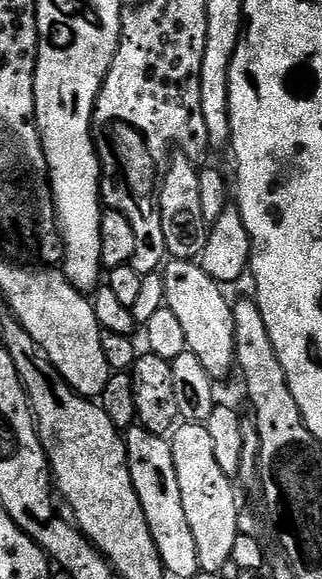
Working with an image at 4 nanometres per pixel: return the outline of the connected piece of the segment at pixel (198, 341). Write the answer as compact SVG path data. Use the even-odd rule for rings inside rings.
M174 259L163 267L165 280L165 306L175 313L187 337L187 349L199 357L199 365L207 369L214 381L234 374L237 354L233 348L235 341L235 321L230 300L225 300L222 284L214 281L201 268L200 262L188 259Z

